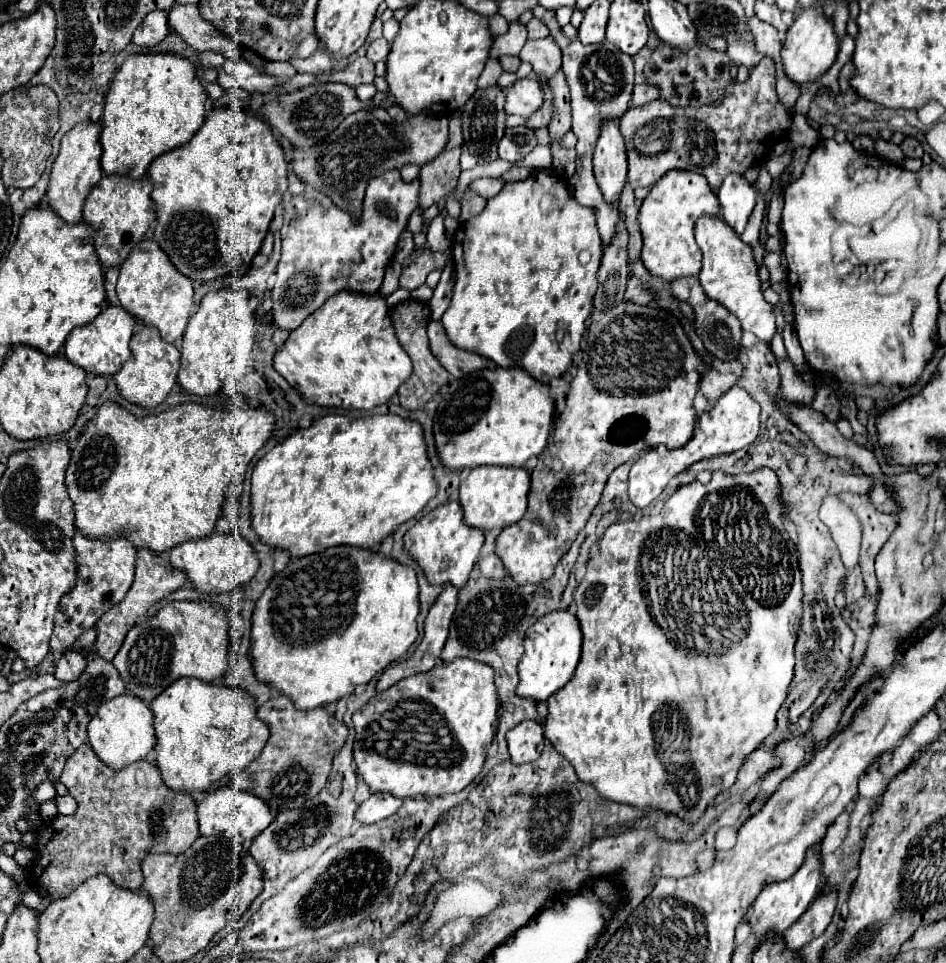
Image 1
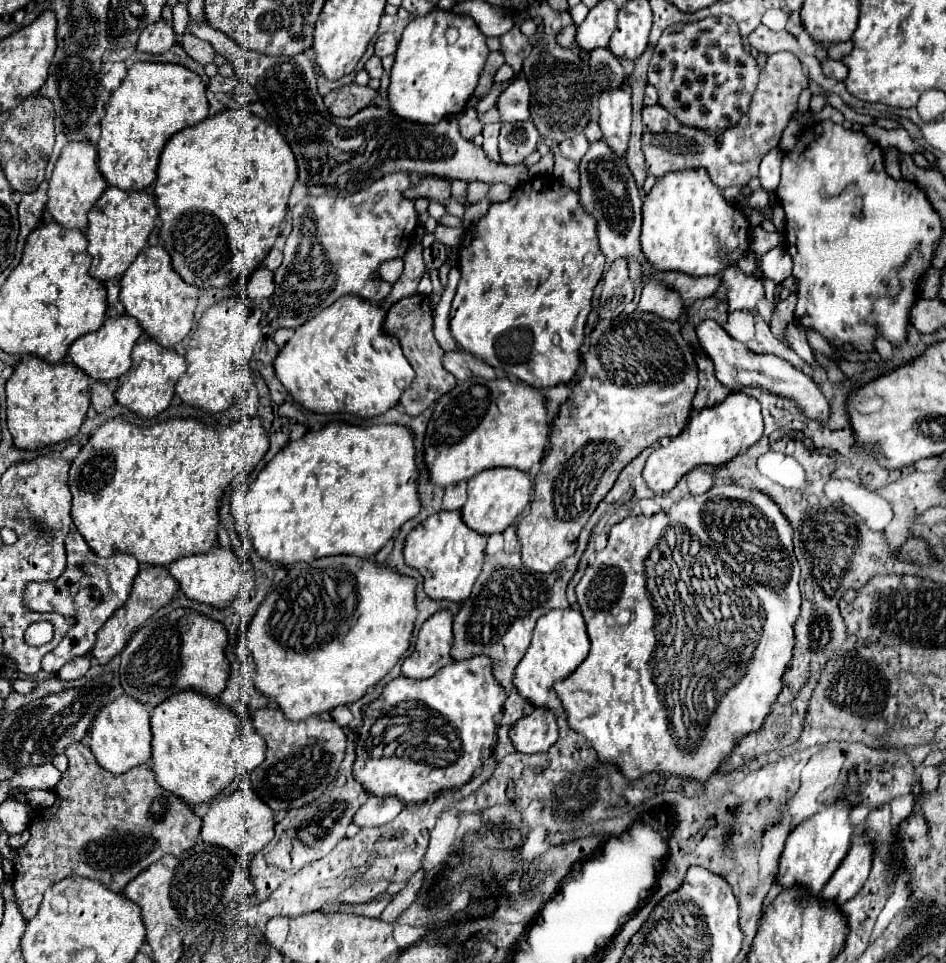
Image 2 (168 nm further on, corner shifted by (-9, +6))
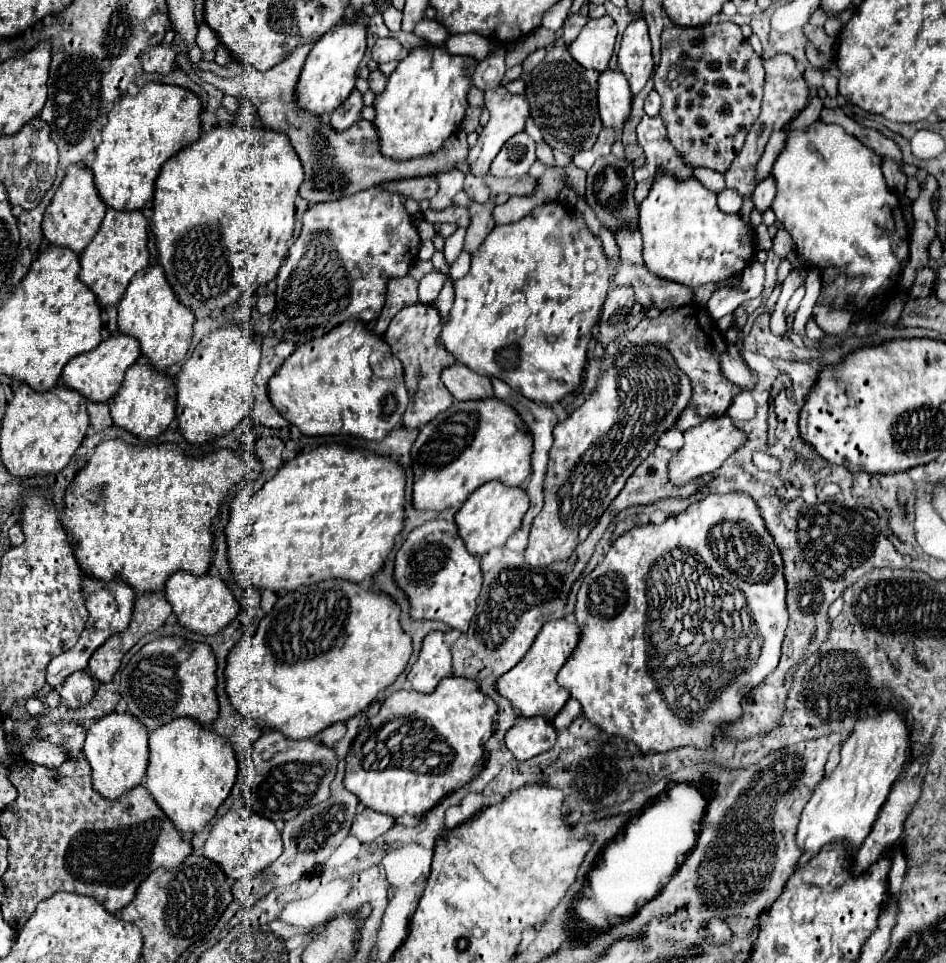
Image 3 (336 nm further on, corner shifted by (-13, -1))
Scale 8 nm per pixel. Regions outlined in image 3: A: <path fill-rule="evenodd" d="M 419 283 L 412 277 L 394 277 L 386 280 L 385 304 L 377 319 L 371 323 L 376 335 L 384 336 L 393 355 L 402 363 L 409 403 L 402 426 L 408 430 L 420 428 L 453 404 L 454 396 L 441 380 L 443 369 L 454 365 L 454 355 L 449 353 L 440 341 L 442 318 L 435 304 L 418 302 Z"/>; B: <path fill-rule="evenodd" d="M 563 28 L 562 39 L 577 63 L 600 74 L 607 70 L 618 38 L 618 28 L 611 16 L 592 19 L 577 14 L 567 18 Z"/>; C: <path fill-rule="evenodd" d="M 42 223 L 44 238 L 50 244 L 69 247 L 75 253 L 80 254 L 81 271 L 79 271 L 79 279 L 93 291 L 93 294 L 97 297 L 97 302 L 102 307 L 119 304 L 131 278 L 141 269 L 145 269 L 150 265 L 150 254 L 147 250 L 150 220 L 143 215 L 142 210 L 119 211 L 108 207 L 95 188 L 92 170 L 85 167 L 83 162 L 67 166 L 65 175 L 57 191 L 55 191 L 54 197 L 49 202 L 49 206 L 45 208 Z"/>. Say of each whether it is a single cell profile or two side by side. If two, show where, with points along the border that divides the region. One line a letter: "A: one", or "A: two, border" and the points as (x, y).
A: two, border (418, 302), (403, 306), (389, 321), (384, 335)
B: two, border (588, 18), (579, 32), (568, 46)
C: two, border (108, 207), (95, 234), (80, 254)

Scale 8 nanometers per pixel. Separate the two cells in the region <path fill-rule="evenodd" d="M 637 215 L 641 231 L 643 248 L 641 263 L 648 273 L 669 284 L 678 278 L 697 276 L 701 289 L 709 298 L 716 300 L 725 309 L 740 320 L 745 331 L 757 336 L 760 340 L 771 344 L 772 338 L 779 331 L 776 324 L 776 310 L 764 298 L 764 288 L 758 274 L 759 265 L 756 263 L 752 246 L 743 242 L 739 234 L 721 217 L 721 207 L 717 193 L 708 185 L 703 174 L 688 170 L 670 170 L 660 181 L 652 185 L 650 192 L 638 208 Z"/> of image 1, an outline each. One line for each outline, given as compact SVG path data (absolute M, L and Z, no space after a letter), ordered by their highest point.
M670 170L652 185L638 208L637 215L643 248L641 263L648 273L669 284L678 278L699 275L703 255L696 243L694 227L701 216L721 217L717 193L703 174L688 170Z
M701 216L694 227L696 243L700 248L703 260L698 279L701 289L709 298L716 300L725 309L740 320L745 331L757 336L760 340L771 344L772 338L779 331L776 324L776 310L764 298L764 288L758 274L752 246L743 242L739 234L725 222L722 217Z

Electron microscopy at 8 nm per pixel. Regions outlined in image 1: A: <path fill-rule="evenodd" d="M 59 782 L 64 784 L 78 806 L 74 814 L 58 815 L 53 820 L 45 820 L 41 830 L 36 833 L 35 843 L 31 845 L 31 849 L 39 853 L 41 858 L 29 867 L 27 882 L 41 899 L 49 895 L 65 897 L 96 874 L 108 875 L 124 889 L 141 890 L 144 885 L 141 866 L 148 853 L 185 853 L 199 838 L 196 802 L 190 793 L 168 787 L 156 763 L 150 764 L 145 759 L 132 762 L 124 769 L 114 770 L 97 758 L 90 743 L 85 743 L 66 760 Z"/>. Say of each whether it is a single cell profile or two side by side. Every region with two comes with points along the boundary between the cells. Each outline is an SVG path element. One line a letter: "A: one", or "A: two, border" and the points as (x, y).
A: one

